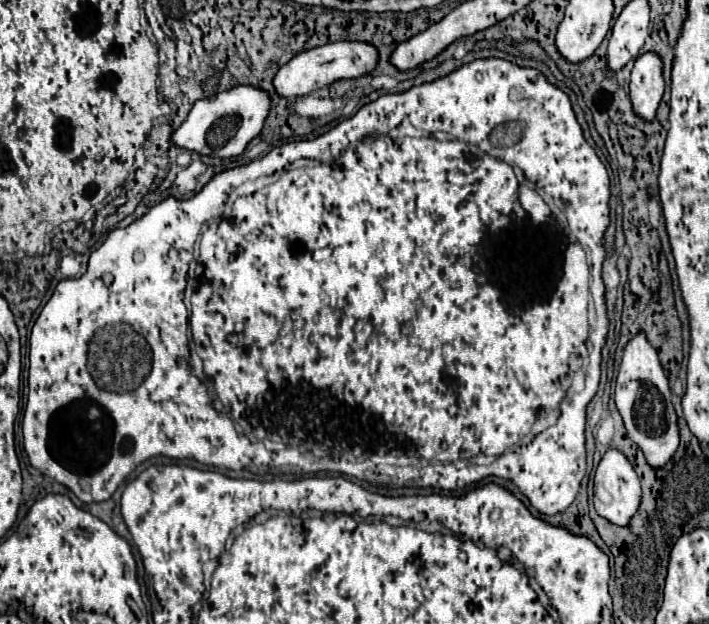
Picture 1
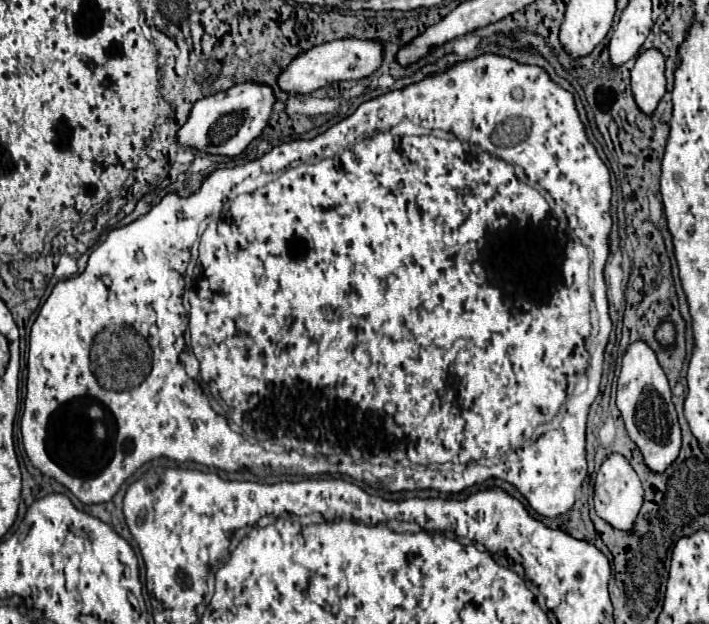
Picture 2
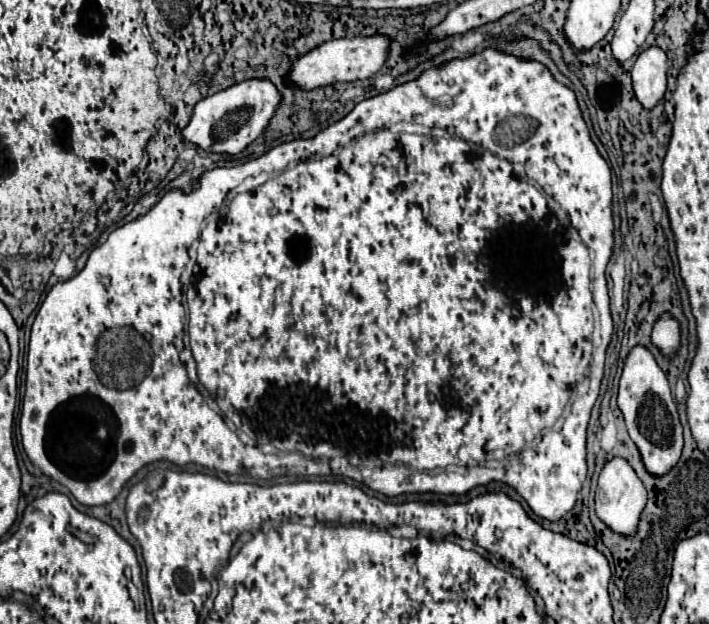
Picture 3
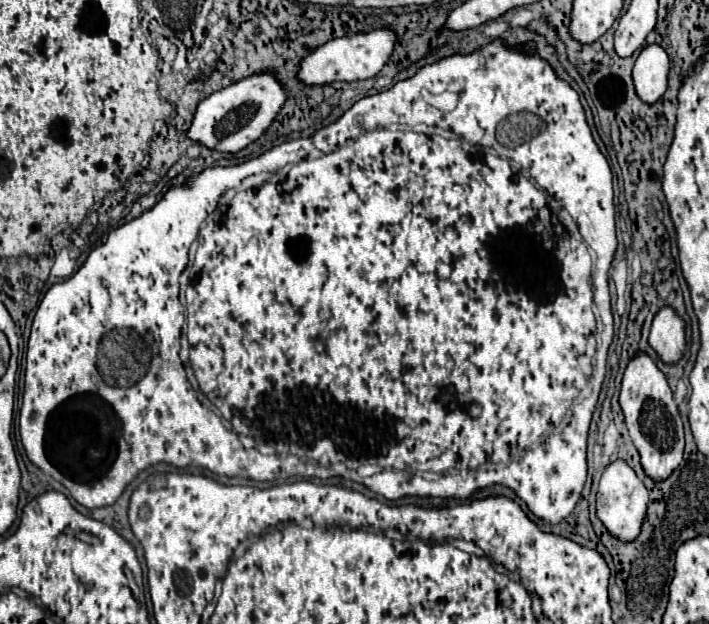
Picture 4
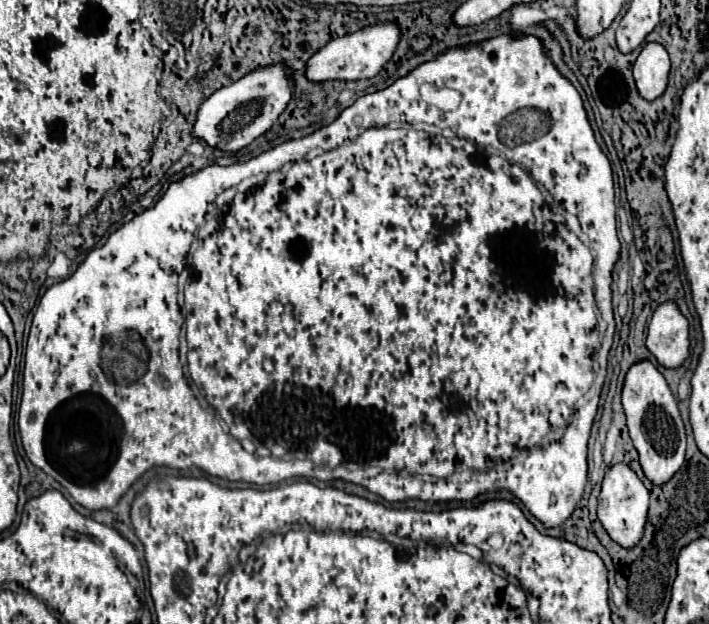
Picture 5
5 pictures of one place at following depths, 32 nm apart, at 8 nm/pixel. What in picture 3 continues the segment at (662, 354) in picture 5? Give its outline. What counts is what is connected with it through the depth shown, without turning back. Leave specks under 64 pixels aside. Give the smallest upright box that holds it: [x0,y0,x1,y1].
[652,314,680,356]

